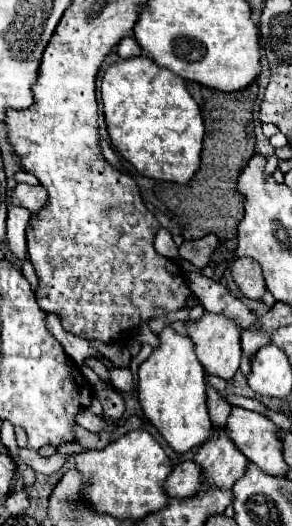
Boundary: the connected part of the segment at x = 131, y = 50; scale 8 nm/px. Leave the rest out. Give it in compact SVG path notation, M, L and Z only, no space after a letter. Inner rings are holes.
M127 37L123 39L119 45L117 45L117 55L119 59L129 59L129 57L135 57L135 55L141 55L143 51L139 49L139 43L133 39L133 37Z

